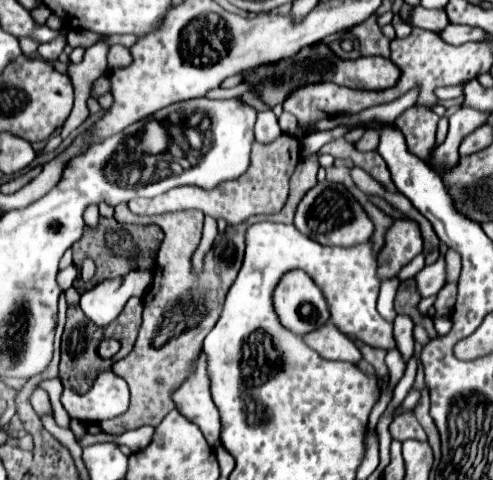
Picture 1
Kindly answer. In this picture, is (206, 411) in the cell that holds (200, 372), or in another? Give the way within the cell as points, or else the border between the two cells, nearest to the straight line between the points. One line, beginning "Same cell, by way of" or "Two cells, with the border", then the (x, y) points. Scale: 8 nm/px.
Same cell, by way of (196, 393)

